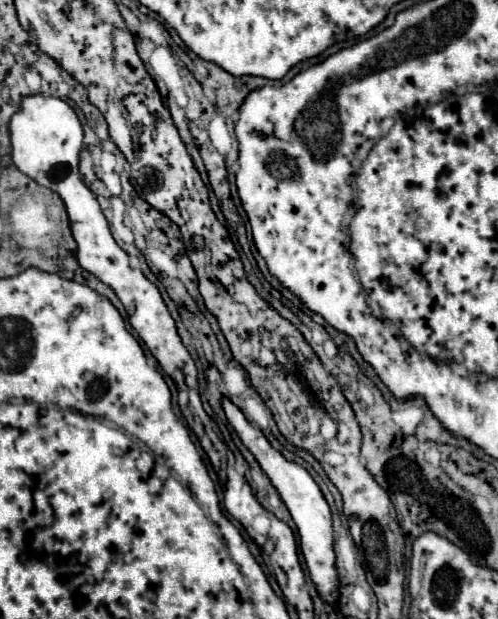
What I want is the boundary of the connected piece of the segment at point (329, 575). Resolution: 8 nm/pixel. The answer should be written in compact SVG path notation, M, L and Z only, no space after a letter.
M223 398L223 408L227 414L227 420L231 422L231 426L237 430L241 442L251 450L251 454L255 456L255 460L259 462L259 466L263 468L263 472L271 478L271 484L277 488L279 496L283 498L297 530L301 536L301 552L305 556L305 564L311 572L311 580L319 590L319 596L327 598L333 602L333 598L337 596L337 588L339 588L339 574L335 568L335 552L333 552L333 530L331 530L331 510L327 500L323 498L319 486L315 484L315 480L309 476L309 472L295 464L295 462L287 462L277 450L271 448L271 444L267 442L267 438L263 436L263 432L253 426L251 422L247 422L247 418L243 416L243 412L229 400Z

